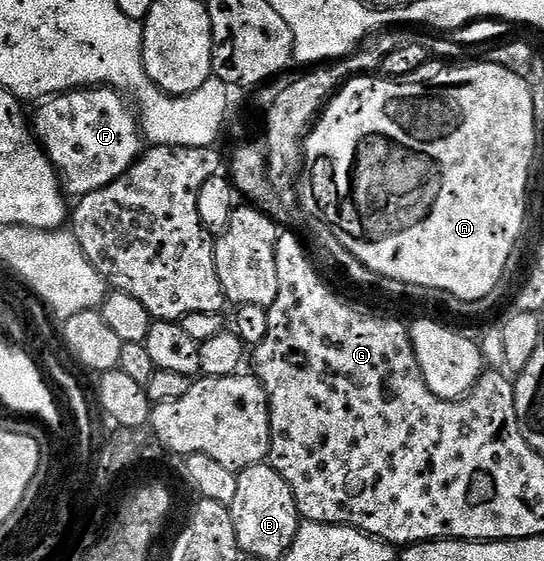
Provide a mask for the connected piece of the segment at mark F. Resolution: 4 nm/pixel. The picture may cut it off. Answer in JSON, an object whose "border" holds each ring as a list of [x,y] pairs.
{"border":[[[89,87],[74,89],[45,100],[36,113],[34,136],[40,142],[44,154],[52,160],[52,166],[60,174],[61,186],[69,198],[79,199],[98,191],[114,179],[118,179],[138,160],[146,148],[146,142],[138,120],[138,113],[126,102],[125,94],[111,87]]]}

